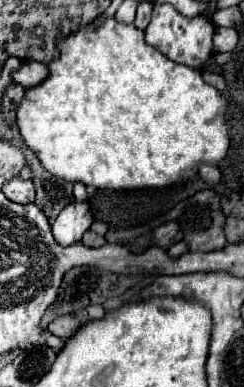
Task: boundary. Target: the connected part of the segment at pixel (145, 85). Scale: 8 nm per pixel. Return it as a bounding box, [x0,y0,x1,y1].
[18,17,228,189]

